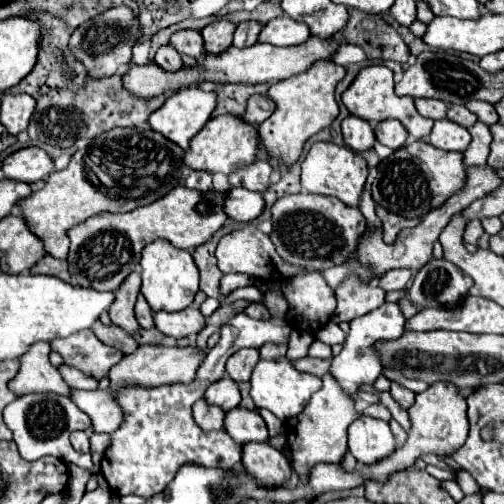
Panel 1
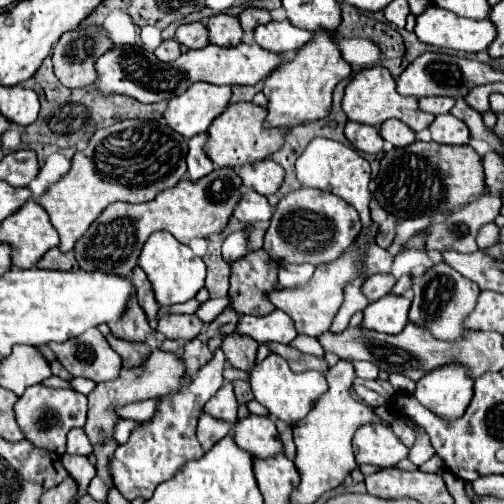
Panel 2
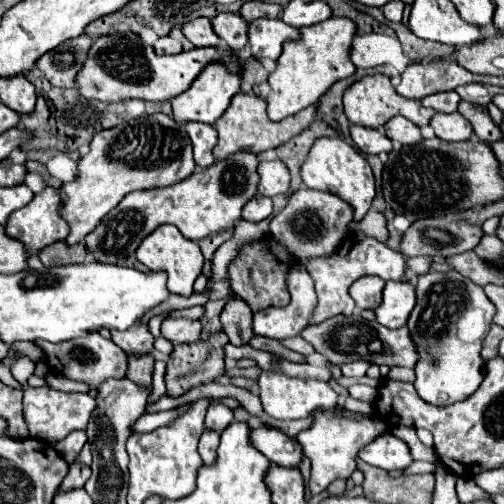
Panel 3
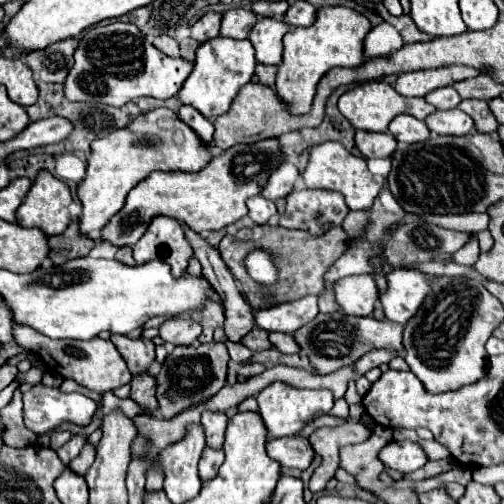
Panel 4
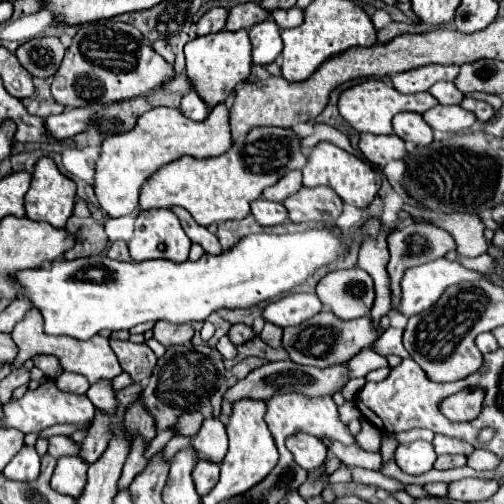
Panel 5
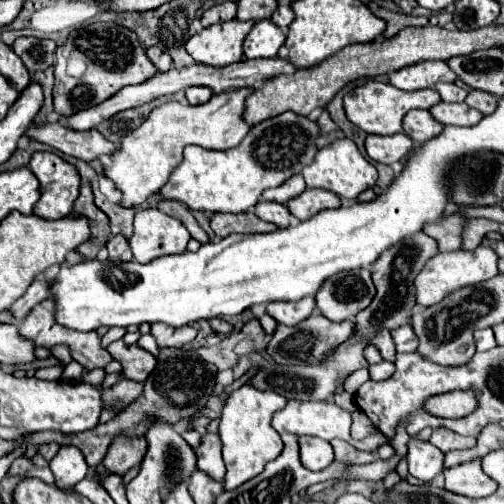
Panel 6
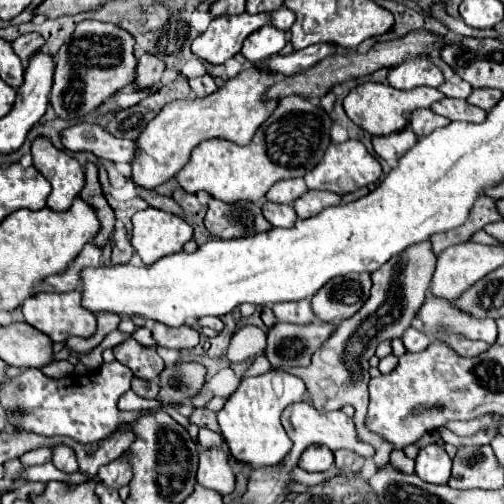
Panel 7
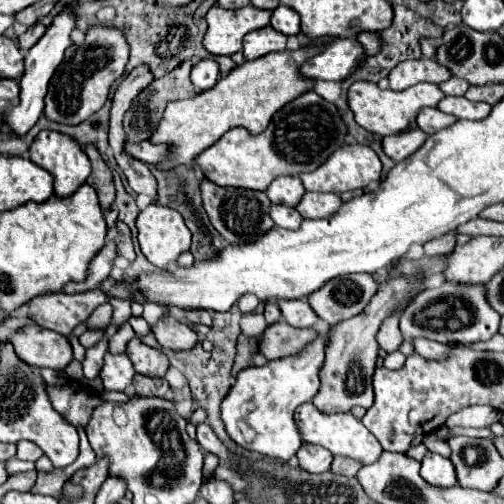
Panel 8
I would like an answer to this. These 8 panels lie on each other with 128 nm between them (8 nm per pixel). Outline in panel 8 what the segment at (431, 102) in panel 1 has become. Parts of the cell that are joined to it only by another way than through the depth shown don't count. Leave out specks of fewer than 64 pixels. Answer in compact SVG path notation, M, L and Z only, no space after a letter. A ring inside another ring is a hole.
M452 76L450 80L446 80L446 82L442 82L440 84L440 90L444 92L444 94L456 94L456 96L464 96L464 92L470 88L470 84L466 82L466 80L462 80L462 78L456 78L456 76Z

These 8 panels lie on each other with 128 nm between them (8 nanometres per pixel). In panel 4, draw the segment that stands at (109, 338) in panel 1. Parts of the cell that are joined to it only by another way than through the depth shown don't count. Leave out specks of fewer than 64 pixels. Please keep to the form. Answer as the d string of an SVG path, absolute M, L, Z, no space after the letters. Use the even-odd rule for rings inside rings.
M138 374L130 380L130 400L144 408L144 414L156 414L156 382L152 374Z

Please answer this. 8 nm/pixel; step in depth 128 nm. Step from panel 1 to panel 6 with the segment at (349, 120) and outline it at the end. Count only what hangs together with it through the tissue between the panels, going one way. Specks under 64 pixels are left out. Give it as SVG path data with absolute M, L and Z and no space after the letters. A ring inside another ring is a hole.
M404 132L392 134L392 136L370 134L366 138L368 156L382 164L394 164L404 156L408 156L410 150L412 150L412 138L408 138Z

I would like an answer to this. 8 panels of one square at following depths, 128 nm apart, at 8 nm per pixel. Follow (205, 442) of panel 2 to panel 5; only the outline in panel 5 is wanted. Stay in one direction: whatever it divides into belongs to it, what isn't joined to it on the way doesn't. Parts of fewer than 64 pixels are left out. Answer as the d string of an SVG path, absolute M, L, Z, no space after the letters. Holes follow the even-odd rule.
M200 460L194 466L194 472L192 472L196 492L200 496L206 496L218 484L218 474L220 474L220 466L218 464L212 464L208 460Z

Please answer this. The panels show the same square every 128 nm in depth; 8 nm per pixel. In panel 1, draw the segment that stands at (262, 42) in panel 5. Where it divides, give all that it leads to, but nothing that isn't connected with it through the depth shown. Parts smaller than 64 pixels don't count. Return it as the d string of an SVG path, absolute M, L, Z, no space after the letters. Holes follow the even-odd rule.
M282 16L264 24L258 42L268 42L272 46L296 46L296 44L304 44L308 38L310 38L310 30L306 24Z

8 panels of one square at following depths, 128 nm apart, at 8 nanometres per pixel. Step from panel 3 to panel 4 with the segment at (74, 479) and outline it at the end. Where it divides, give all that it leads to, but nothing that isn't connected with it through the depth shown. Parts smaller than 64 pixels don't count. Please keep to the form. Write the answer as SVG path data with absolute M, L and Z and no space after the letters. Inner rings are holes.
M86 442L84 448L82 448L82 452L80 452L80 454L72 460L72 464L68 464L68 466L70 466L76 474L86 474L88 468L92 466L94 458L96 458L96 446L90 444L90 442Z

